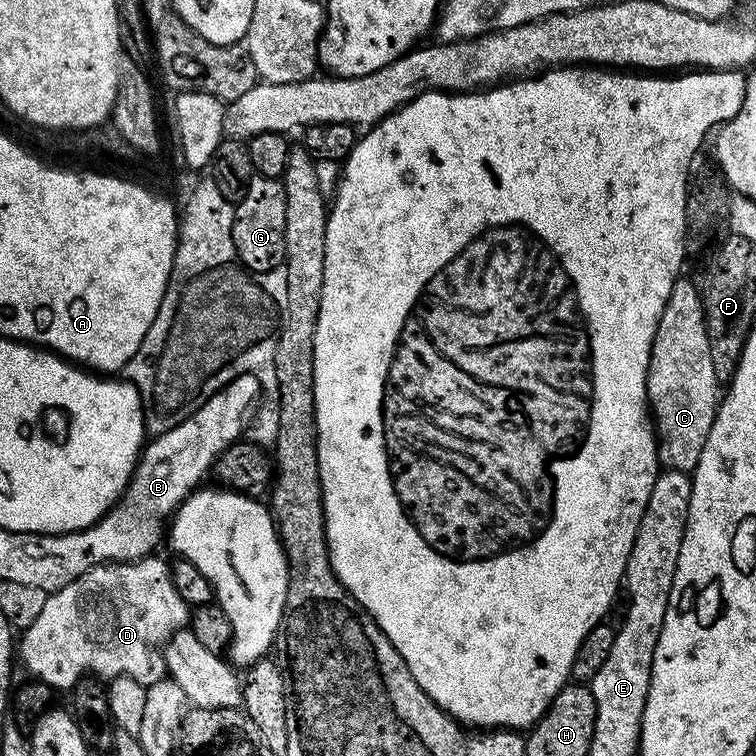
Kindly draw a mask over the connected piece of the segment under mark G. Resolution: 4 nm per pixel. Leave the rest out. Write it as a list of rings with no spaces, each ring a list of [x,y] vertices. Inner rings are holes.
[[[253,175],[246,194],[235,205],[232,237],[236,258],[250,271],[272,271],[283,265],[286,250],[286,194],[280,180]]]

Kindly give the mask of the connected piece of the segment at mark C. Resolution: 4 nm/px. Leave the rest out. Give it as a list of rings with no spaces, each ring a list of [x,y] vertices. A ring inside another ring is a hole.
[[[677,279],[660,315],[658,330],[654,334],[654,342],[650,350],[646,390],[648,407],[656,430],[656,453],[661,465],[674,472],[691,474],[698,466],[698,458],[702,455],[702,446],[706,446],[706,438],[710,438],[710,426],[714,426],[716,410],[722,399],[722,382],[714,374],[714,358],[710,358],[710,342],[708,327],[704,321],[701,289],[699,287],[696,289],[690,281],[684,279]]]

